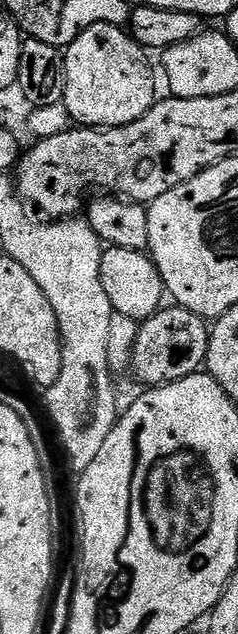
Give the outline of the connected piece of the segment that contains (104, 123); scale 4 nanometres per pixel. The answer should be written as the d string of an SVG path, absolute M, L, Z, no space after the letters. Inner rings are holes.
M94 23L65 49L62 106L67 107L76 124L96 129L129 125L145 117L157 101L155 75L147 58L148 52L123 27Z

